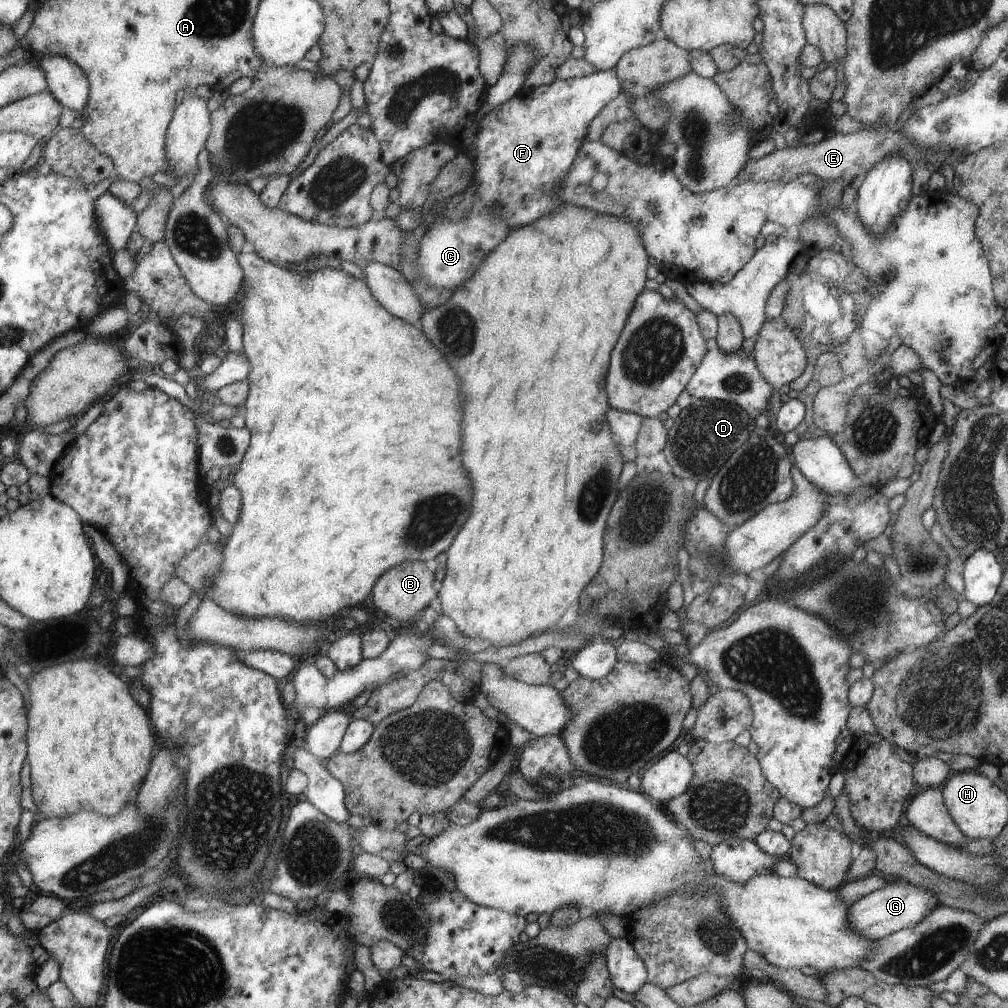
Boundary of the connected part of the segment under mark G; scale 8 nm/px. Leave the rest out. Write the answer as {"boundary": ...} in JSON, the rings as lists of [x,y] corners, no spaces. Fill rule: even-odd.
{"boundary":[[[892,878],[888,879],[881,888],[852,902],[849,905],[851,906],[849,920],[857,933],[874,941],[920,922],[935,905],[937,905],[935,893],[930,893],[928,889],[917,888],[909,881],[903,882]]]}

